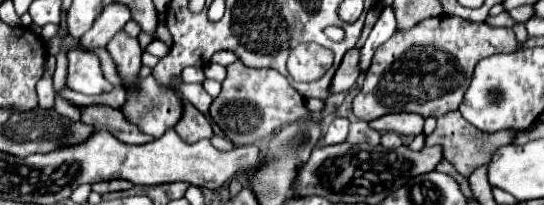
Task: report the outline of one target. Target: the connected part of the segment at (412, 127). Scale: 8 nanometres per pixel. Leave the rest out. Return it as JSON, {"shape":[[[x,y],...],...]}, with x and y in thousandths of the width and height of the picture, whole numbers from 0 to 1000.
{"shape":[[[719,551],[719,561],[704,561],[689,590],[682,590],[678,610],[689,639],[726,639],[733,659],[770,659],[778,649],[778,571],[759,561],[759,551]]]}

